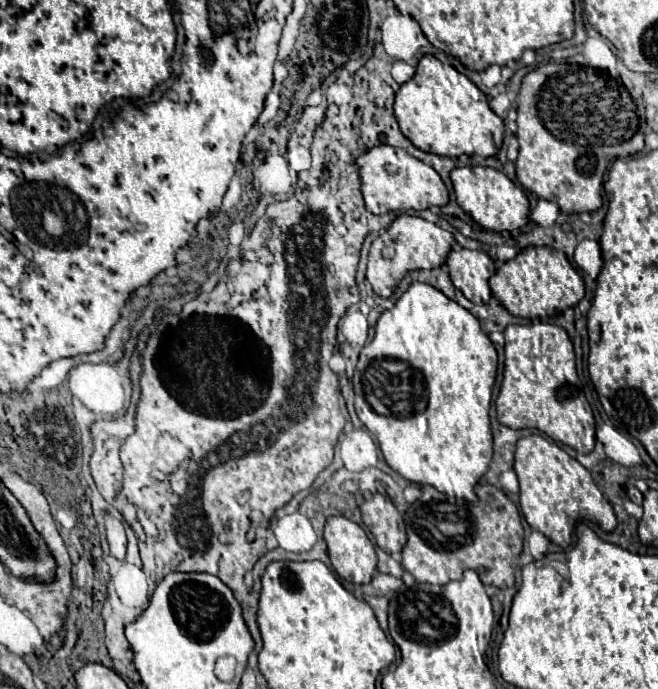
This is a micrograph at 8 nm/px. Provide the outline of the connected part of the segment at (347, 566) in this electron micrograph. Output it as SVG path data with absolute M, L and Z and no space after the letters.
M334 515L326 521L324 539L328 543L330 563L342 579L356 585L370 583L378 559L372 541L358 523Z

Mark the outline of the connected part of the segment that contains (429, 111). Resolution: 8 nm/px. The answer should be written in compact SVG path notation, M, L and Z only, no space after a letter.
M434 55L420 59L416 75L396 93L394 111L402 133L426 153L492 157L502 147L504 121L490 109L488 97L466 75L448 63L440 63Z

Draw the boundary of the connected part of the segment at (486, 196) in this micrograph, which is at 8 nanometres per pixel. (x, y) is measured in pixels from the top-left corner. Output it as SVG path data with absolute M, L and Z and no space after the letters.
M478 165L462 167L462 169L454 169L450 179L456 191L458 205L466 213L470 213L480 227L490 231L512 231L524 227L530 221L530 201L526 193L498 169L478 167Z

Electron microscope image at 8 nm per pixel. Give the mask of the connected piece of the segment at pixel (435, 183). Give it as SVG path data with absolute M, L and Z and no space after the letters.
M378 145L366 151L356 161L360 165L360 179L362 179L362 193L368 211L374 215L384 215L390 211L422 211L428 207L442 207L448 203L448 189L440 175L426 163L418 161L410 153L400 147Z

